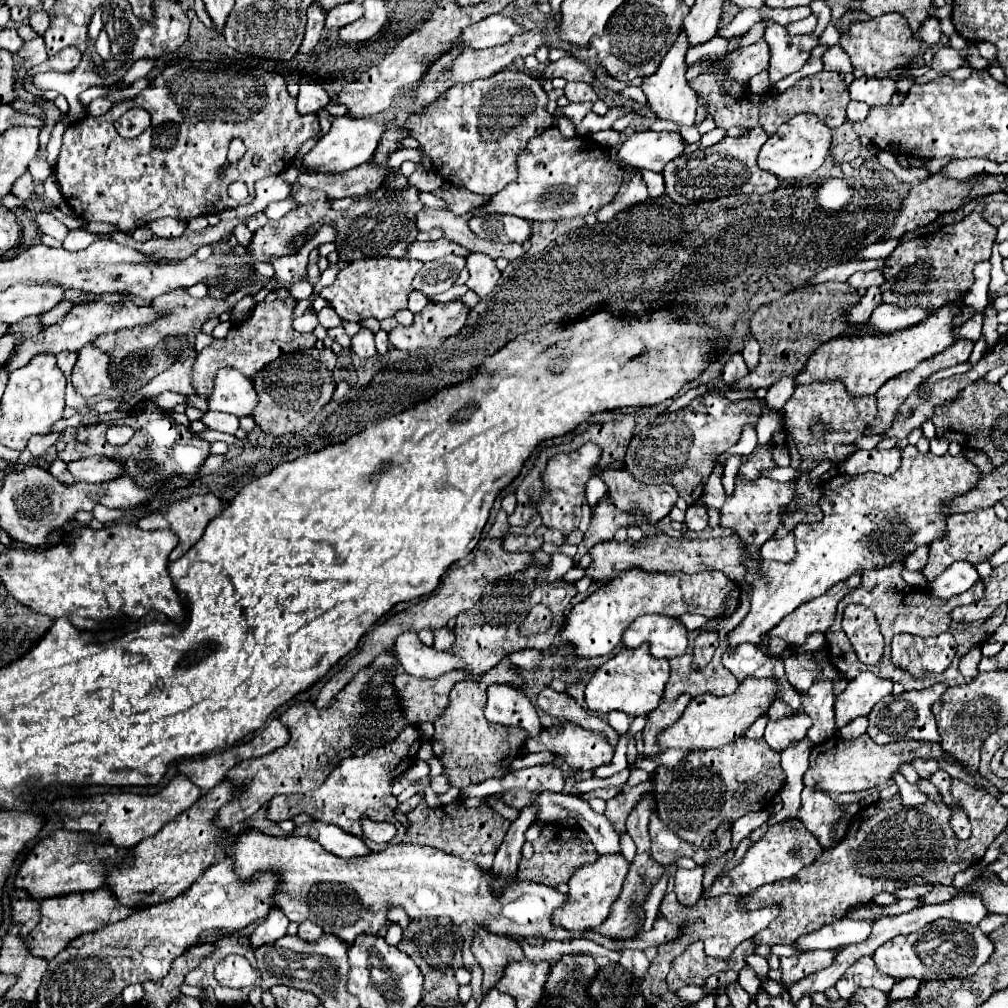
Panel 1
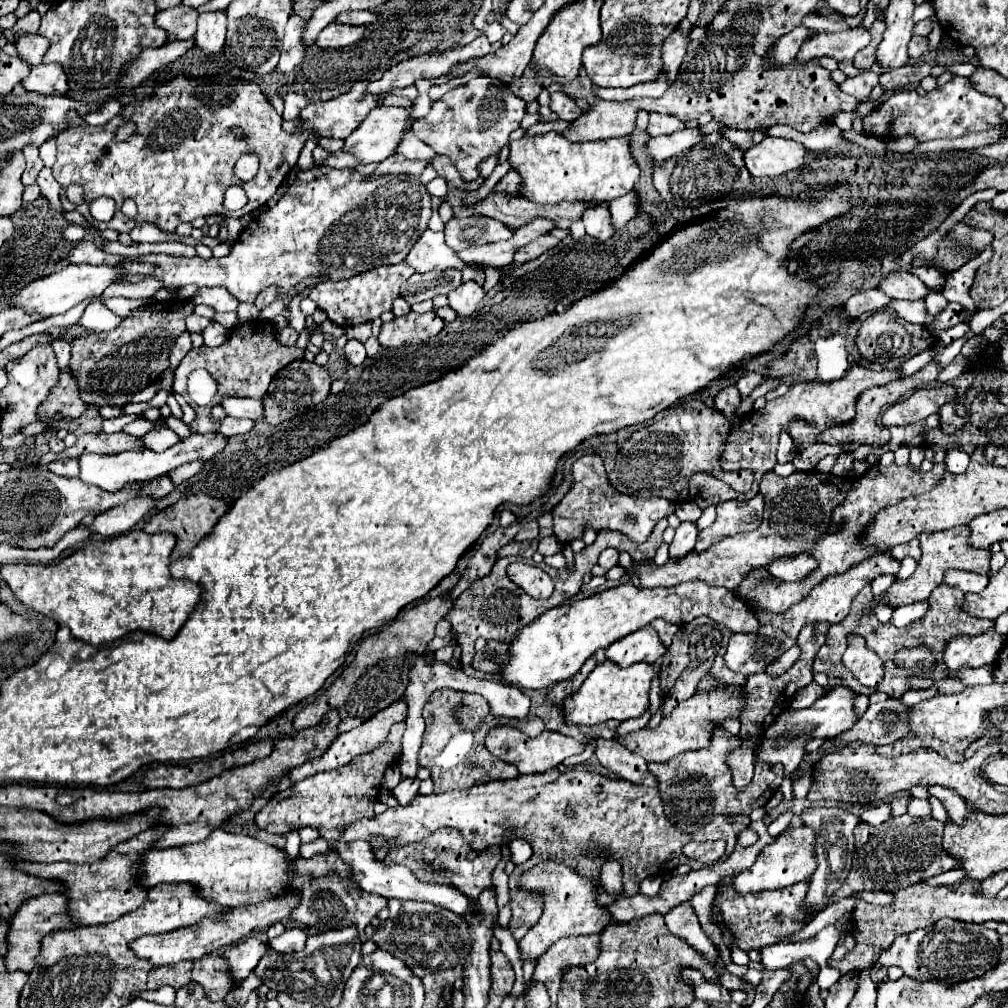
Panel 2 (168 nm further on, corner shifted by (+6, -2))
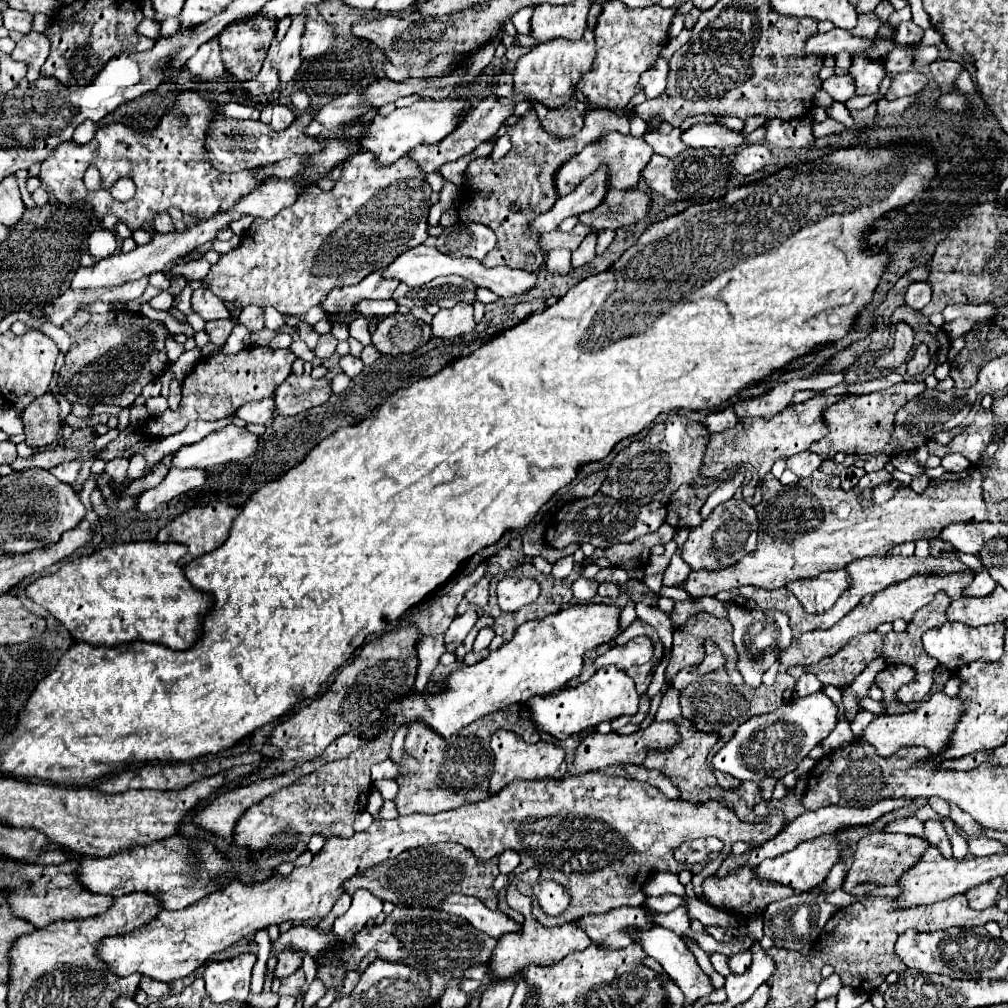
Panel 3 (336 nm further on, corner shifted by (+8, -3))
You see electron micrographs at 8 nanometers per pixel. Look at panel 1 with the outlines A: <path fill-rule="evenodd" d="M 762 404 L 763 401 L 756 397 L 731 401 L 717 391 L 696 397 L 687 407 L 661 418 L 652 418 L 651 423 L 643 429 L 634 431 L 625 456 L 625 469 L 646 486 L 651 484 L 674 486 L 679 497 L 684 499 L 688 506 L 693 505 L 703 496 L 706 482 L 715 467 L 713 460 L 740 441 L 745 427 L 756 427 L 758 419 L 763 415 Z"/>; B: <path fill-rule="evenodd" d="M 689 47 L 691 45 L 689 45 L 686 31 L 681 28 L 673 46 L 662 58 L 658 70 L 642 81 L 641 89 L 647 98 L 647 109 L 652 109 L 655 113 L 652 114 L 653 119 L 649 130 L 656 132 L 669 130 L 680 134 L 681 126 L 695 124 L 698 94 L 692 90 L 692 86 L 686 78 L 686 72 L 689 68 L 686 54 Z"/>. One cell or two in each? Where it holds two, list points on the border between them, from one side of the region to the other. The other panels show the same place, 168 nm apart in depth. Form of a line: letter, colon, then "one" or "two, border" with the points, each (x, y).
A: one
B: two, border (653, 117), (667, 118), (680, 126)

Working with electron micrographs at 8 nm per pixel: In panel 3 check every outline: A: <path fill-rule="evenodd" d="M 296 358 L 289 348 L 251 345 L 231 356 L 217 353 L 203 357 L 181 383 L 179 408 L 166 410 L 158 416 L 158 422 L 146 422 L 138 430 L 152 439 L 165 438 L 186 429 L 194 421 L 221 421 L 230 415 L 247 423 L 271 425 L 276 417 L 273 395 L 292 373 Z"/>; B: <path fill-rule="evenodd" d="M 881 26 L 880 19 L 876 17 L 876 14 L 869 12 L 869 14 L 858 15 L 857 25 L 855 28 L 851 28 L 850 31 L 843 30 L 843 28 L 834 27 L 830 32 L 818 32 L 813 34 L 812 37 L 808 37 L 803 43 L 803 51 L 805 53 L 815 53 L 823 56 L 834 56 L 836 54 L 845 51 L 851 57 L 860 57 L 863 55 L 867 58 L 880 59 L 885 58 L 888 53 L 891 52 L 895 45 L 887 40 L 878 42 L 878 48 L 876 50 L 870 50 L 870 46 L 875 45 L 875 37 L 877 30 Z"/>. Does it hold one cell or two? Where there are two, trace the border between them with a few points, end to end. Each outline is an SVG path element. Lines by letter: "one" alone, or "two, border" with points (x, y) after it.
A: two, border (272, 397), (248, 401), (240, 405), (235, 410), (235, 414)
B: two, border (848, 31), (855, 36), (874, 40)

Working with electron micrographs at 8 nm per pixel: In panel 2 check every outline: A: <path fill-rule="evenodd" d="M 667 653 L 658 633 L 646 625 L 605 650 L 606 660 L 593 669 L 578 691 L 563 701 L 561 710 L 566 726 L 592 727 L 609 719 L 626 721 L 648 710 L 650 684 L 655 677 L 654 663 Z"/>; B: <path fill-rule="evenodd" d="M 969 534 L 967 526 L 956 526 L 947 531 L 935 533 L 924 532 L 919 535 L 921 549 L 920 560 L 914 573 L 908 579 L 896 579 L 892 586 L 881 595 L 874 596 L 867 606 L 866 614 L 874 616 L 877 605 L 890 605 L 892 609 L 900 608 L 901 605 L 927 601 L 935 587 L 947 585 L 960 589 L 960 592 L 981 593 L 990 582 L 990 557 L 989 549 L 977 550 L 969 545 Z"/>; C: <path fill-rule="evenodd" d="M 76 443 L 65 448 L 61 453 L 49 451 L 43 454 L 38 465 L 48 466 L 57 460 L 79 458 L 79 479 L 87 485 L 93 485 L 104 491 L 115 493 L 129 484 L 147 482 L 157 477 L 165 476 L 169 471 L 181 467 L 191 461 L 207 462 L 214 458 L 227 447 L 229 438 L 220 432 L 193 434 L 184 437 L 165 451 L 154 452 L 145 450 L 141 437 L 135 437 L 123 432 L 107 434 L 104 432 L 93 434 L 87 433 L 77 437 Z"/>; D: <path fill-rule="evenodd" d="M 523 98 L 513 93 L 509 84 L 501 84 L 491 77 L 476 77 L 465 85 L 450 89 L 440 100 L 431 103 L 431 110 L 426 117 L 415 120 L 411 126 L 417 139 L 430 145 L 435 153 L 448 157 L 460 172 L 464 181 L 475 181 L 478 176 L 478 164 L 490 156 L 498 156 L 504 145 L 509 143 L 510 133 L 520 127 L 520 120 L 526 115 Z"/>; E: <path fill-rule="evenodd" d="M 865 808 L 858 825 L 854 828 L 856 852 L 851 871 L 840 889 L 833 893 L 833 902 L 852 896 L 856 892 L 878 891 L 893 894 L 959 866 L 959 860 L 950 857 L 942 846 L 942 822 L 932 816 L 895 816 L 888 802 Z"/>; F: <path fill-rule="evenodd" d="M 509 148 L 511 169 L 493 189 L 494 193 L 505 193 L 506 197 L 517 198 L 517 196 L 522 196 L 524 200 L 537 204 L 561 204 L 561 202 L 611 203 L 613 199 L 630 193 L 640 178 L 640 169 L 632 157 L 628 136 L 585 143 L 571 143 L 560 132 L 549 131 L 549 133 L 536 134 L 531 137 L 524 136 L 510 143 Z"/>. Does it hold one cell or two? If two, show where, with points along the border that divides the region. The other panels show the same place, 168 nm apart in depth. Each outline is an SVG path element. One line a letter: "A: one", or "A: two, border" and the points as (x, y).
A: two, border (606, 660), (611, 660), (622, 667), (640, 661), (652, 664)
B: two, border (988, 575), (968, 570), (950, 569), (943, 577), (943, 584)
C: two, border (144, 450), (124, 450), (116, 453), (82, 453), (79, 457)
D: one
E: two, border (894, 815), (877, 826), (860, 821)
F: two, border (511, 168), (520, 177), (521, 195)

